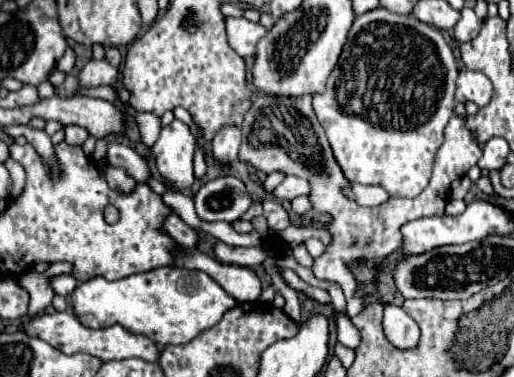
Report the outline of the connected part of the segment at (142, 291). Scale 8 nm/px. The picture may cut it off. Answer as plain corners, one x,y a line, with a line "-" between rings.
159,267
125,279
107,281
93,277
75,287
73,311
85,327
101,329
121,325
129,333
145,335
157,345
181,345
221,321
223,313
237,305
209,275
179,267

